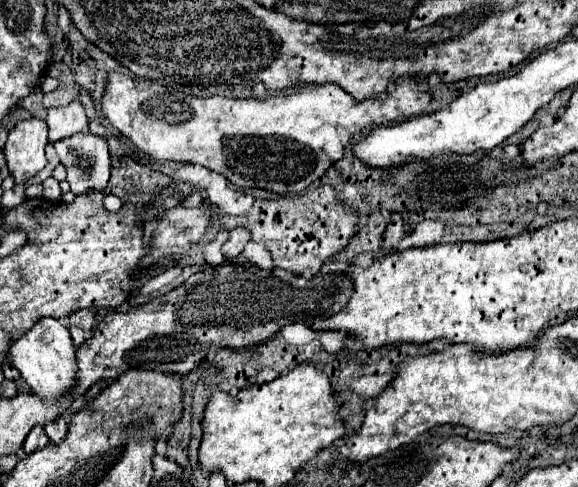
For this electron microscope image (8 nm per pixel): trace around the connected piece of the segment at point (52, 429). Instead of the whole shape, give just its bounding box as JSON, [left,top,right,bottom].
[44,416,68,442]

